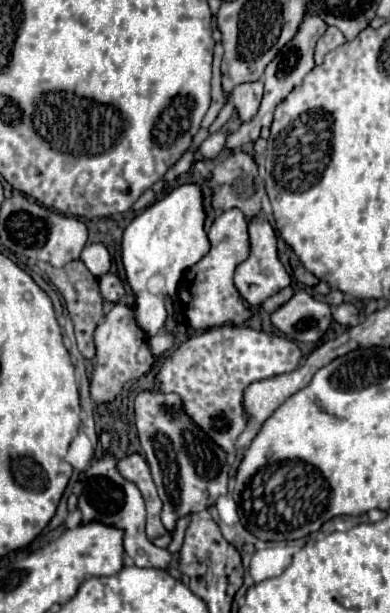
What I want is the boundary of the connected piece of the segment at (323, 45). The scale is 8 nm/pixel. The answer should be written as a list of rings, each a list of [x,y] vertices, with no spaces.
[[[329,27],[327,31],[325,31],[325,35],[317,41],[317,51],[315,51],[315,63],[317,65],[321,65],[323,63],[323,57],[329,53],[329,51],[333,51],[335,47],[339,47],[339,45],[343,45],[345,43],[345,37],[343,37],[343,33],[339,31],[339,29],[333,29],[333,27]]]

